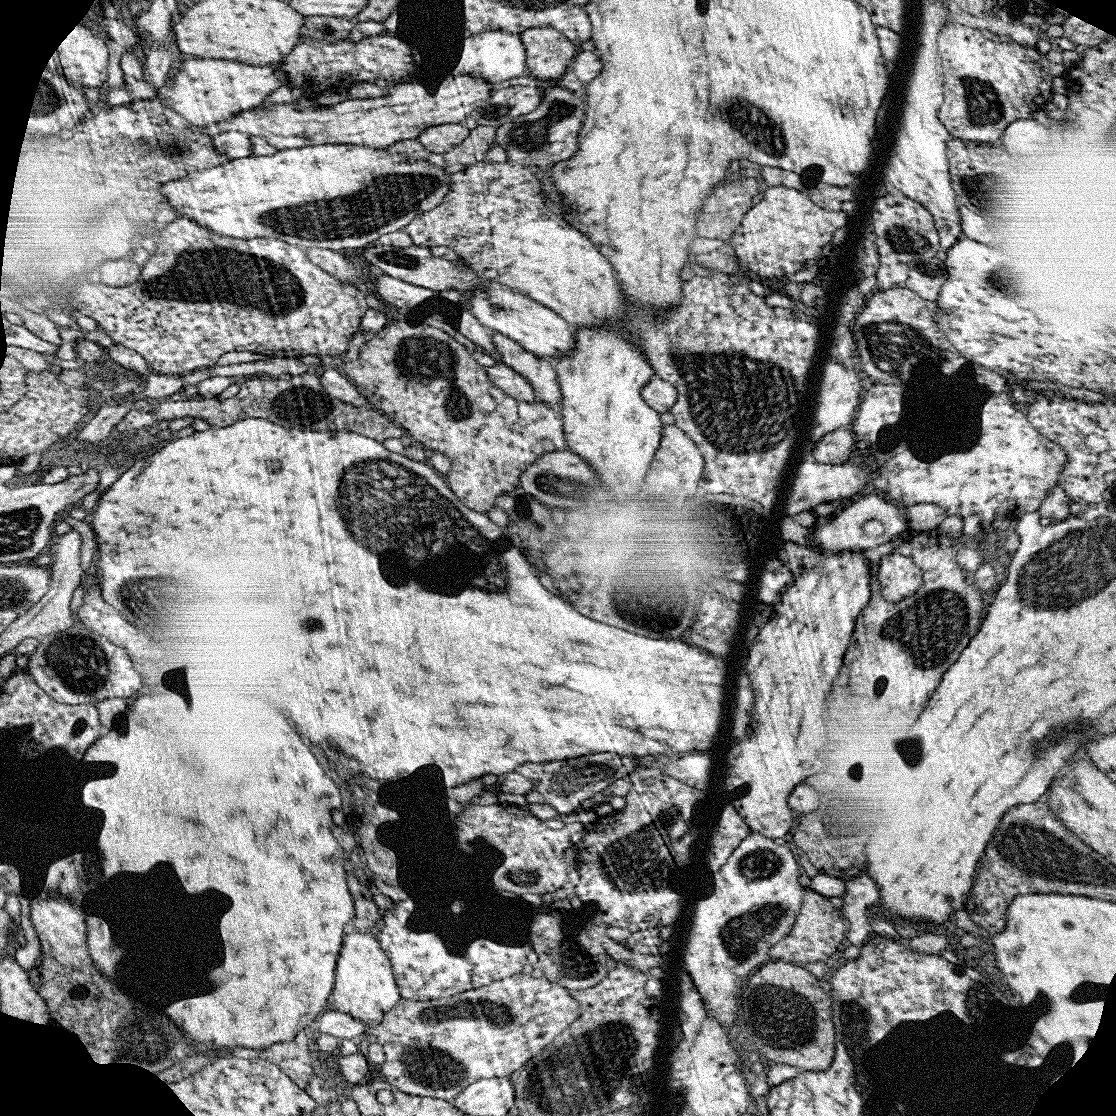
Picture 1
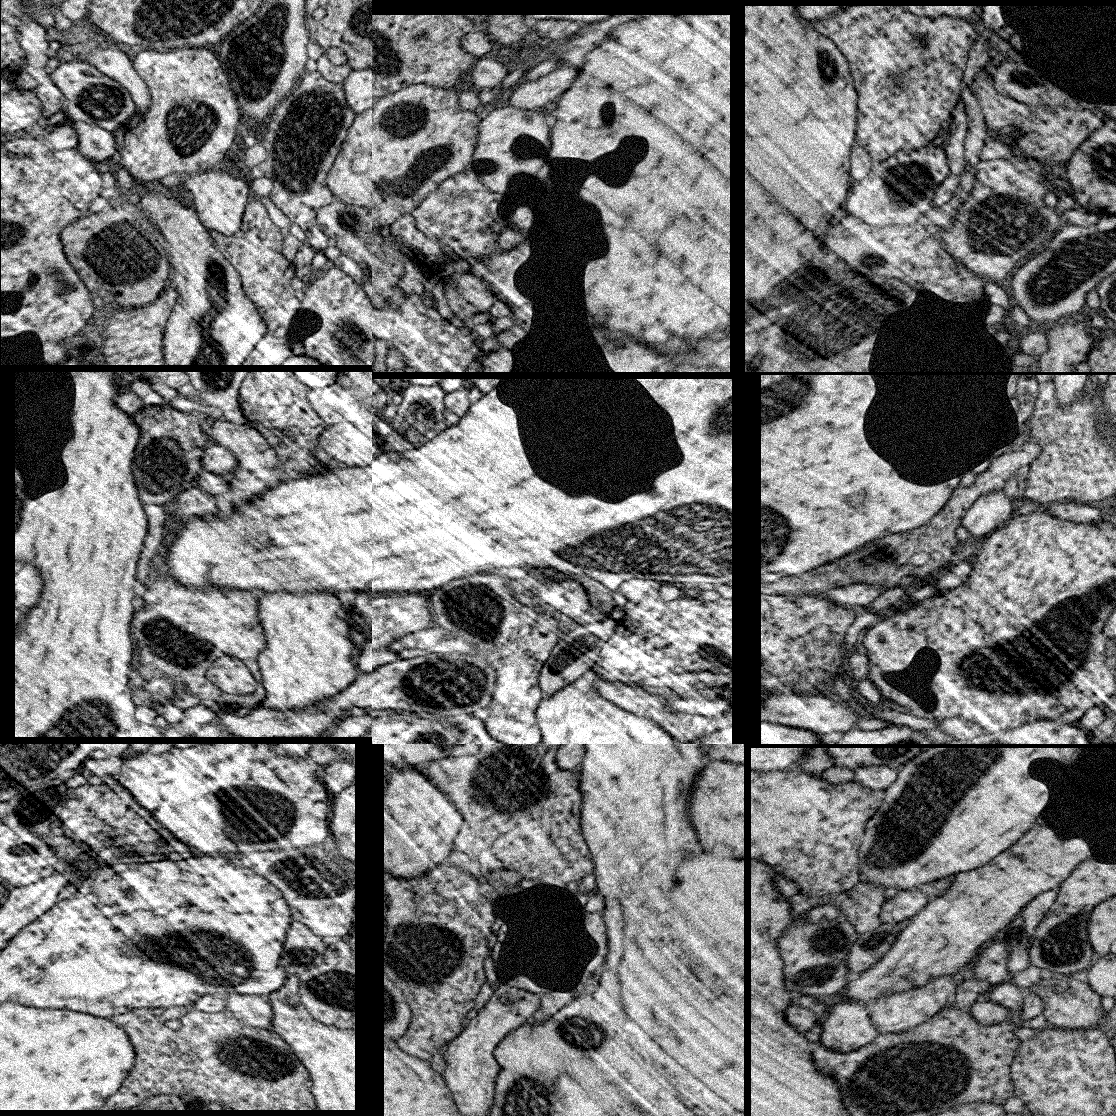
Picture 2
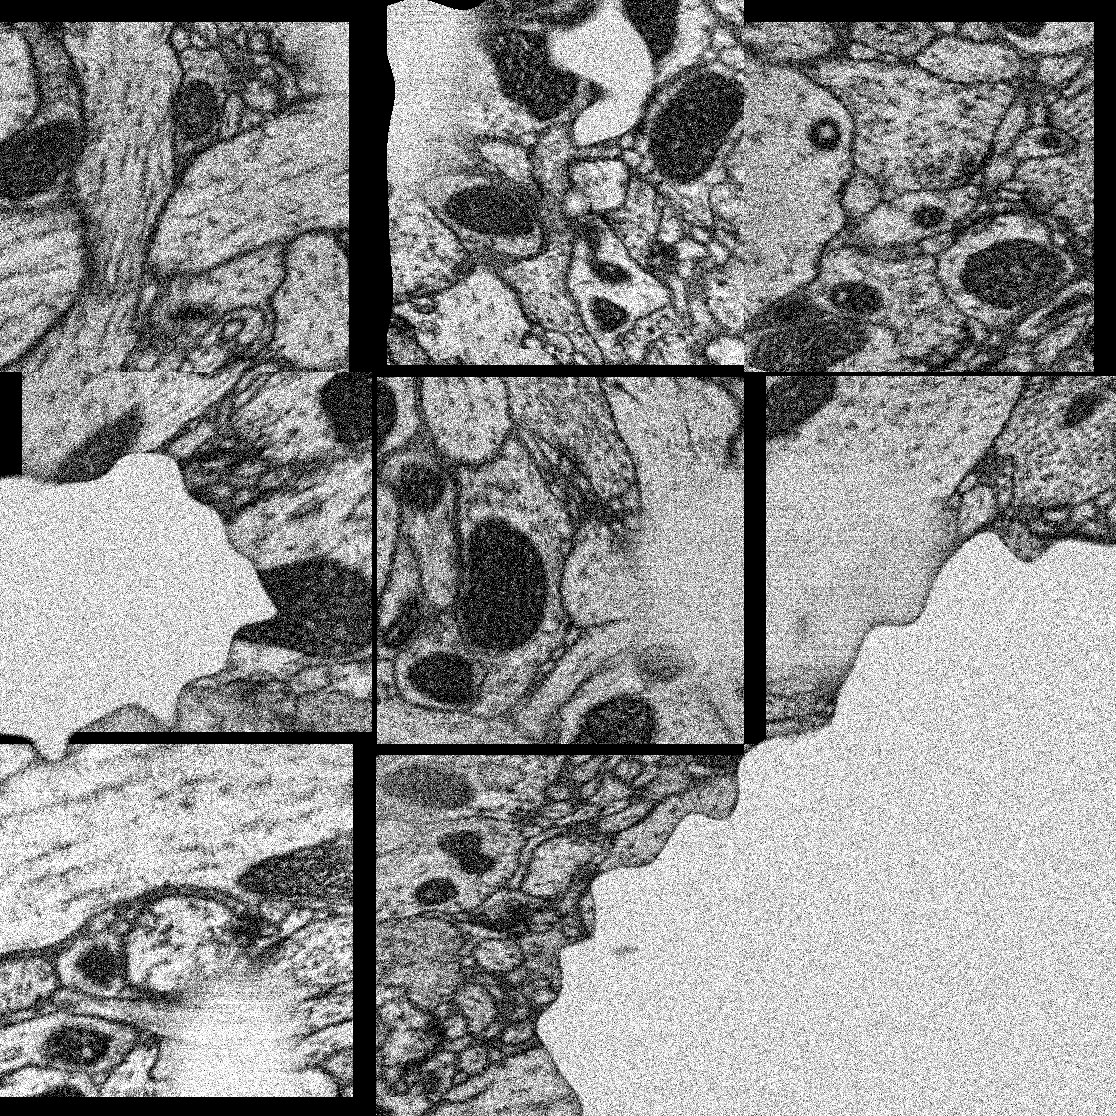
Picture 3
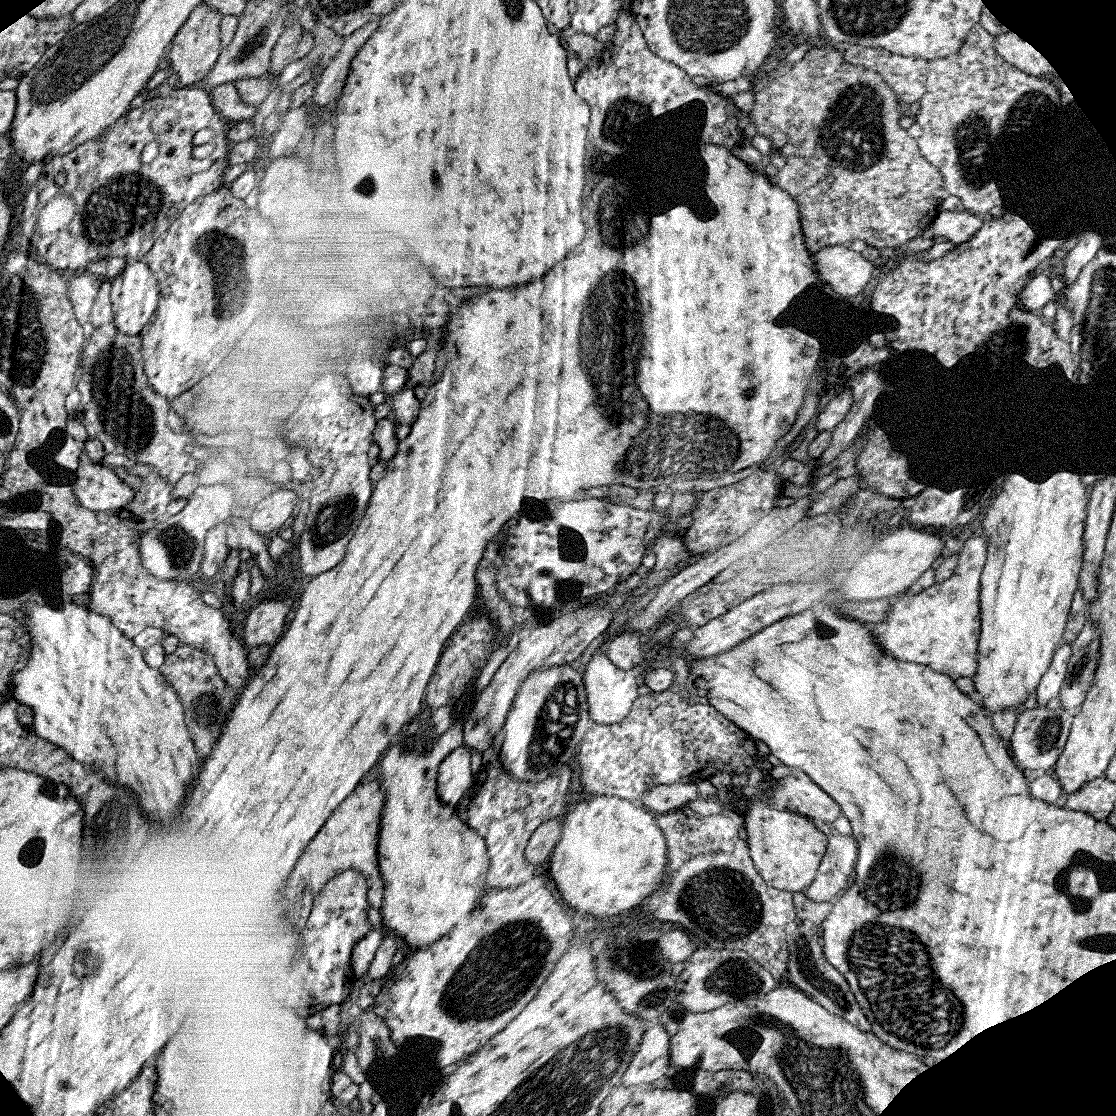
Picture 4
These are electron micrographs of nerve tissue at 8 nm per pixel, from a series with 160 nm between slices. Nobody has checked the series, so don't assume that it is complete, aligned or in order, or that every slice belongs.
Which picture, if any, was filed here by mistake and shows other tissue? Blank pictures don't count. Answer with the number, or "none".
none

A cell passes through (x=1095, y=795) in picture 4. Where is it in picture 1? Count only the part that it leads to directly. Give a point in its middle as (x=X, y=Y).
(x=550, y=55)

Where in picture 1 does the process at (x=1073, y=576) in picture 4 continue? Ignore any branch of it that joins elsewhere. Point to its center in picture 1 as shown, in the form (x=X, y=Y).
(x=339, y=197)

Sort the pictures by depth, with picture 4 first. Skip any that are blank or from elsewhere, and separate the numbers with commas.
4, 3, 2, 1

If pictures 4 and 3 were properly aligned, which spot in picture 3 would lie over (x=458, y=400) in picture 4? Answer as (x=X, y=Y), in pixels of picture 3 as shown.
(x=560, y=1098)

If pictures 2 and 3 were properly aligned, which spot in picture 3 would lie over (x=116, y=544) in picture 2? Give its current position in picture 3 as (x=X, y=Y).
(x=142, y=209)

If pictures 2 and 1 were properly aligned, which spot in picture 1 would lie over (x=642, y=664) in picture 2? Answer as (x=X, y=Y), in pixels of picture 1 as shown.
(x=521, y=422)

